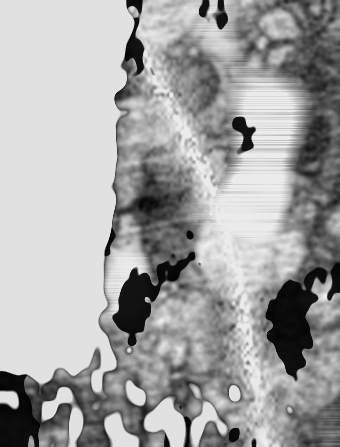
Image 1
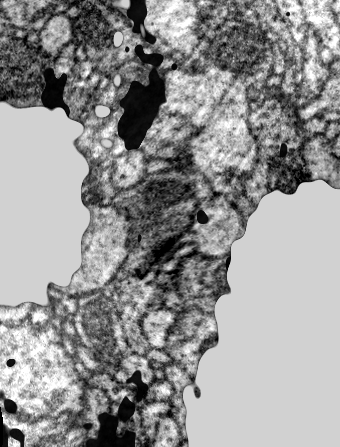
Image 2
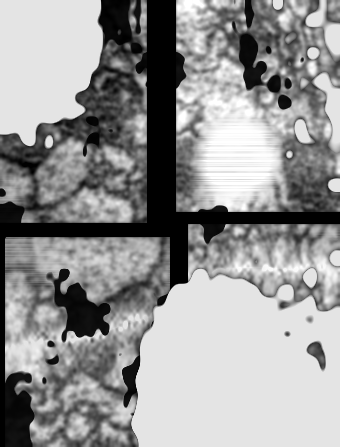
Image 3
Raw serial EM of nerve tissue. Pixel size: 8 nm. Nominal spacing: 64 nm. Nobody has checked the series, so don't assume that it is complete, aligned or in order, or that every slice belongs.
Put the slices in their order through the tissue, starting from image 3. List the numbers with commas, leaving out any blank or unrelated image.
3, 2, 1

